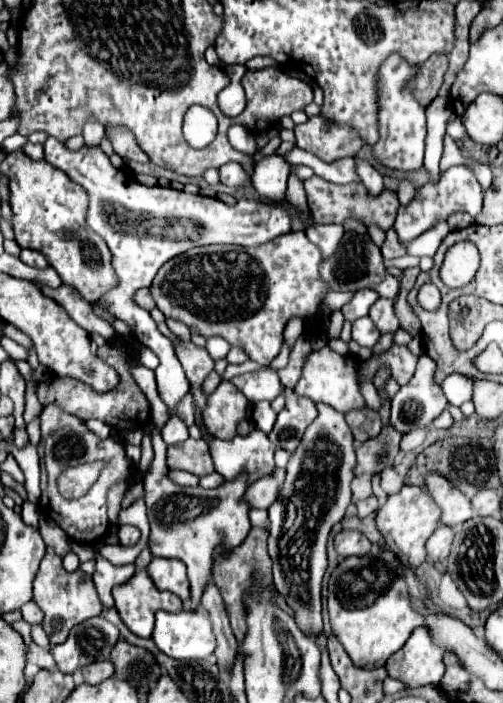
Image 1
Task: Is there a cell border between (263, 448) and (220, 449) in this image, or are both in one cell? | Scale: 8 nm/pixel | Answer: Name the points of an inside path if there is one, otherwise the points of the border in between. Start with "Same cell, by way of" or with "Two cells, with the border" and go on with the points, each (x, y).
Same cell, by way of (262, 447)

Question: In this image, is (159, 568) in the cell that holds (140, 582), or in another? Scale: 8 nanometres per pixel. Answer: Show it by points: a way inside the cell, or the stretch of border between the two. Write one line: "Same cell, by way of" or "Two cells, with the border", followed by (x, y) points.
Two cells, with the border (146, 569), (158, 590), (173, 592), (174, 594), (176, 594), (176, 596), (179, 596), (183, 600), (184, 604)

